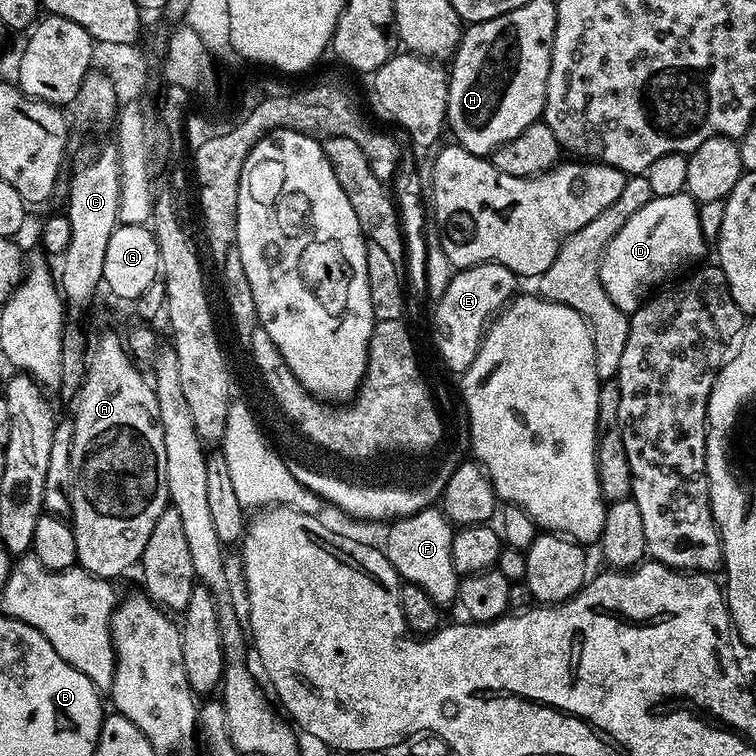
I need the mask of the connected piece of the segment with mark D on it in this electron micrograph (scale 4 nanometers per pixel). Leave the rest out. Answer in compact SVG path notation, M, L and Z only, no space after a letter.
M687 192L653 197L611 239L600 261L599 276L610 300L623 312L636 312L648 290L700 259L708 241L702 234L699 205Z

